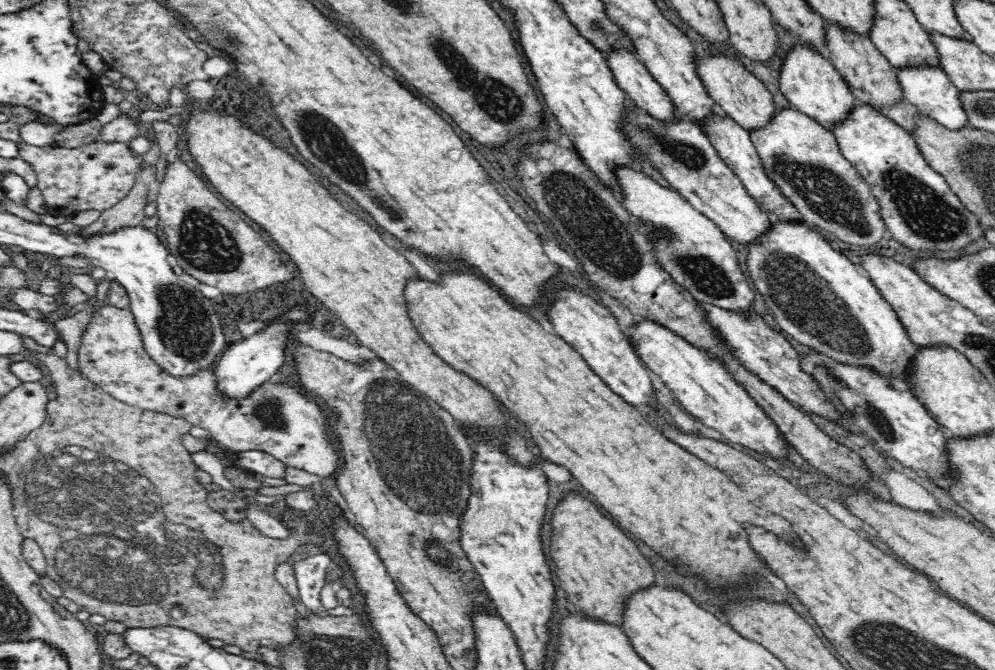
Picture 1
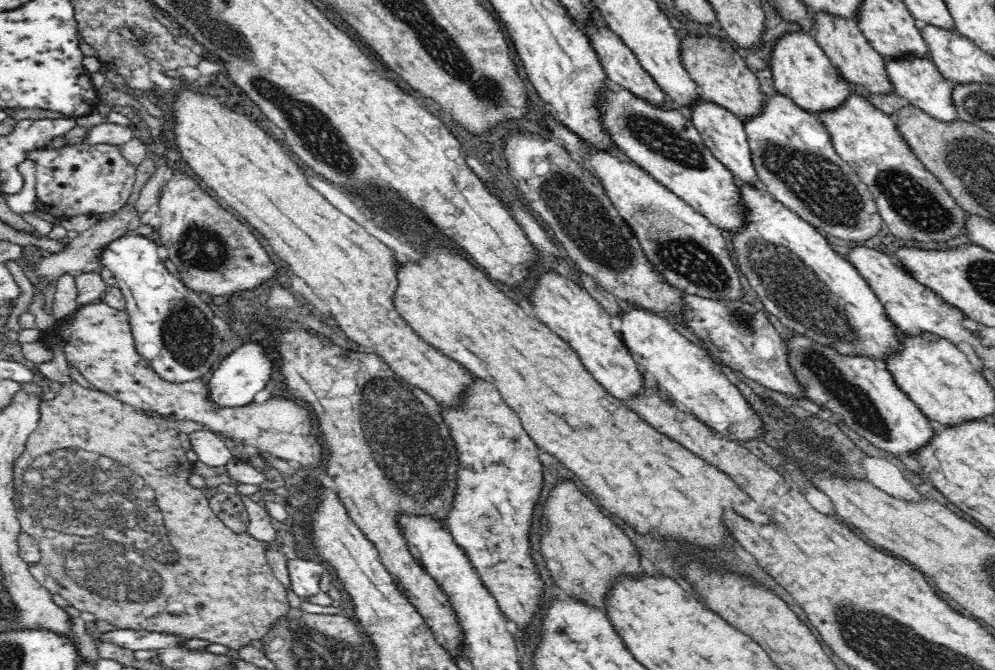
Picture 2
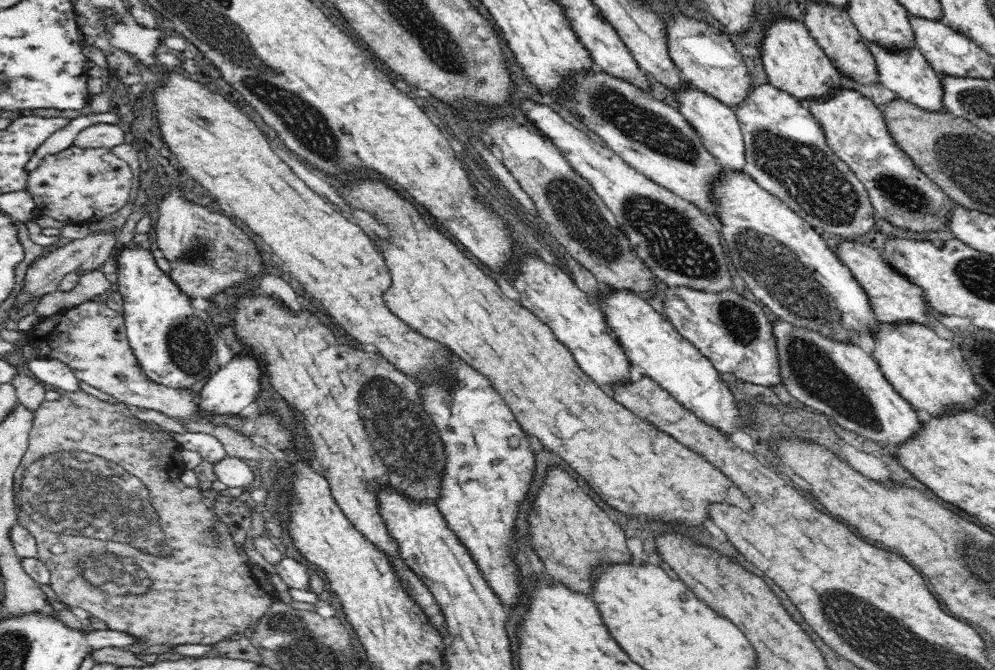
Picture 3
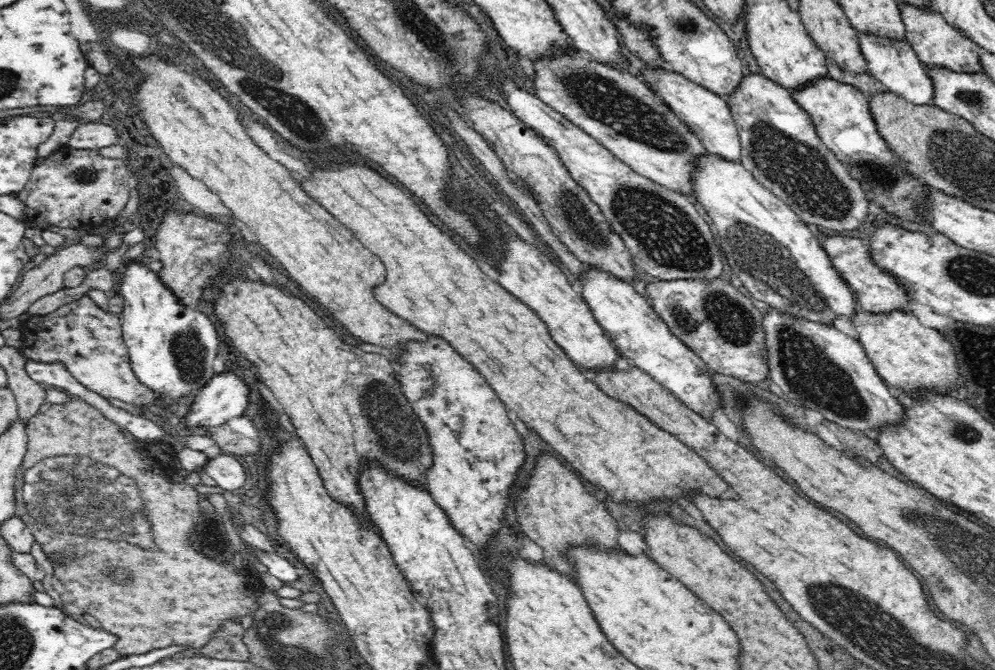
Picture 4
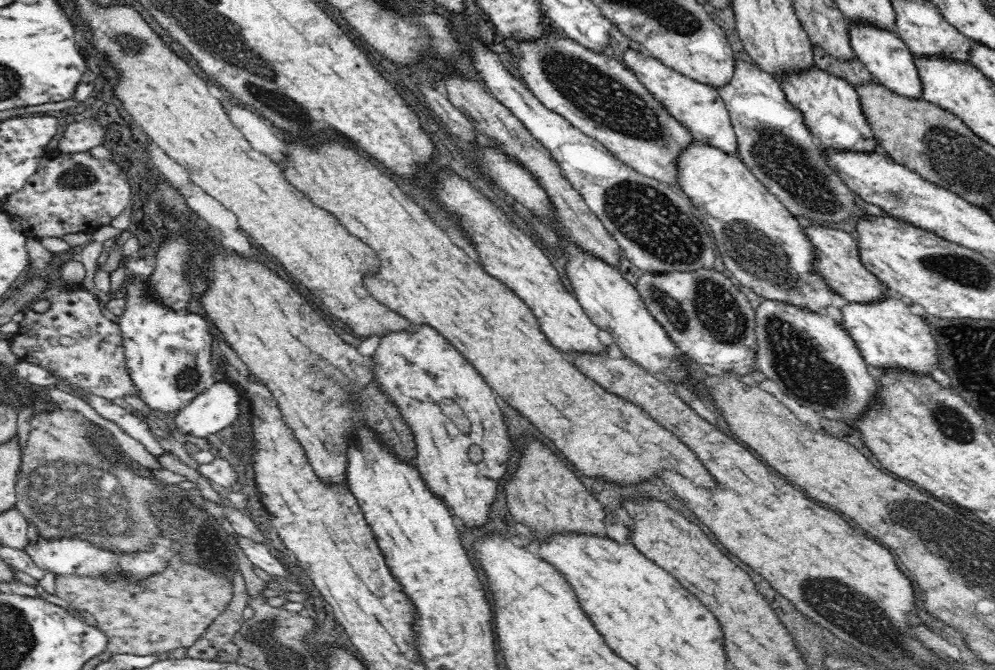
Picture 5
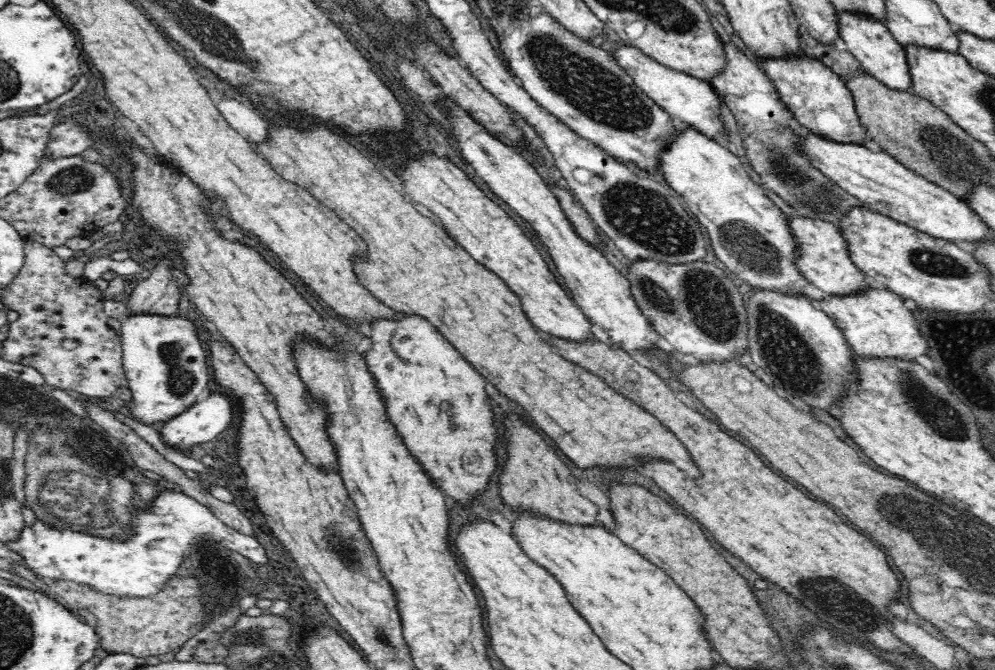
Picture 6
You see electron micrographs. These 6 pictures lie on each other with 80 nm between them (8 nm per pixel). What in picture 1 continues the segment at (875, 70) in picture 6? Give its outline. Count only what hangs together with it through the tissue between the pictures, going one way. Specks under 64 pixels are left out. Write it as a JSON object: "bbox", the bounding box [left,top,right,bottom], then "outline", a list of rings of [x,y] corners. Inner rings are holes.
{"bbox":[894,64,968,130],"outline":[[[914,64],[913,66],[894,67],[896,81],[900,83],[903,98],[910,104],[916,105],[922,115],[929,116],[950,130],[958,130],[966,126],[968,119],[960,105],[960,90],[944,74],[940,66],[931,64]]]}

